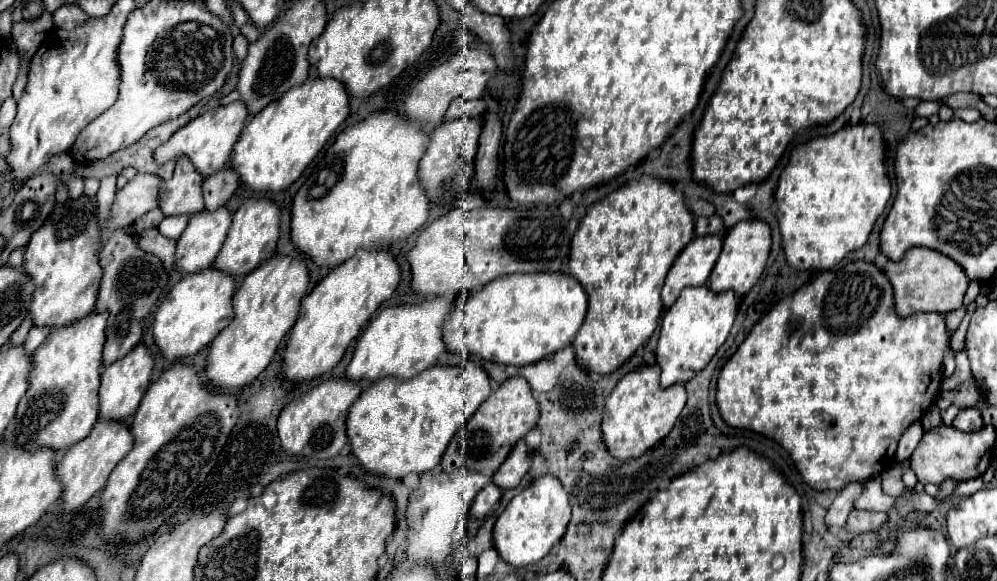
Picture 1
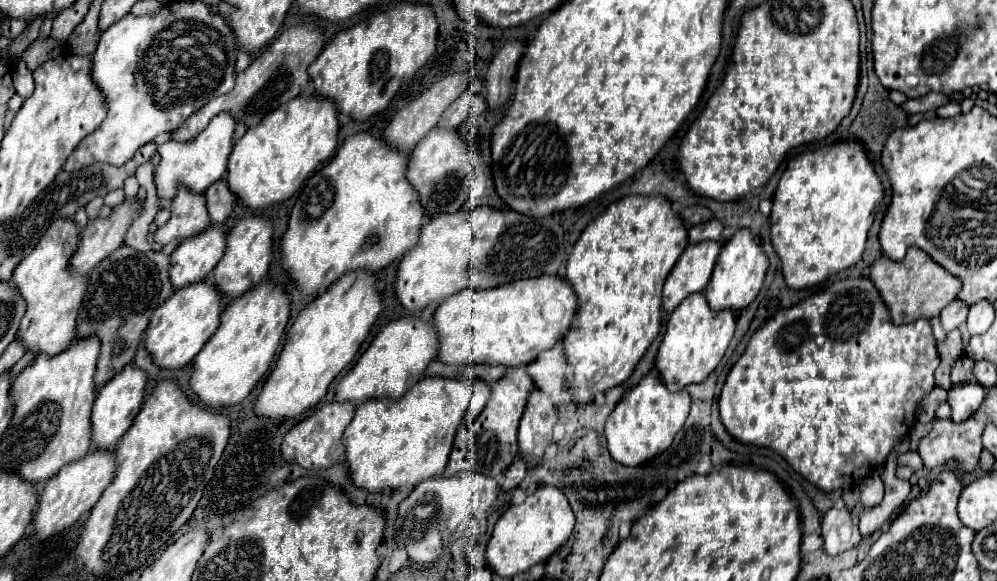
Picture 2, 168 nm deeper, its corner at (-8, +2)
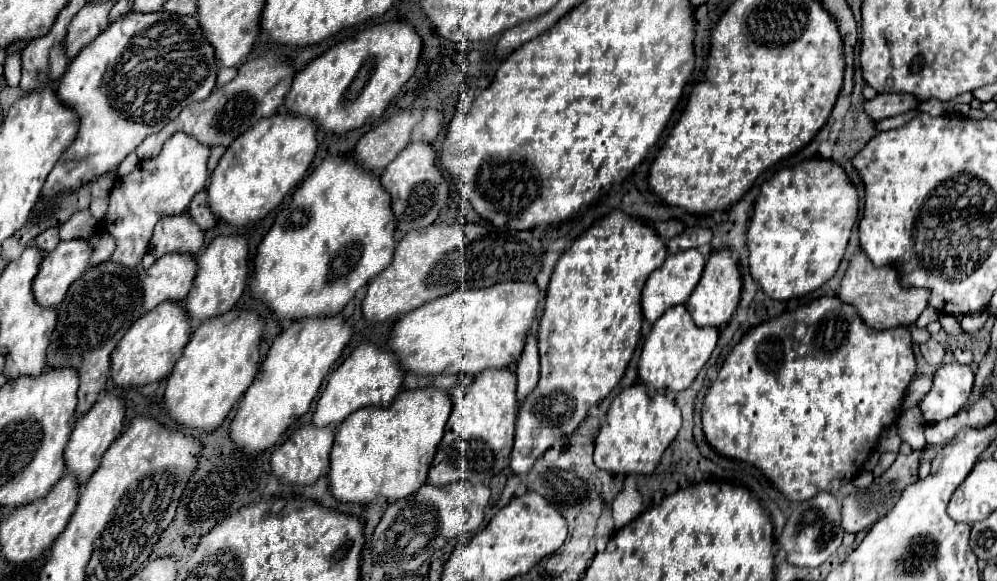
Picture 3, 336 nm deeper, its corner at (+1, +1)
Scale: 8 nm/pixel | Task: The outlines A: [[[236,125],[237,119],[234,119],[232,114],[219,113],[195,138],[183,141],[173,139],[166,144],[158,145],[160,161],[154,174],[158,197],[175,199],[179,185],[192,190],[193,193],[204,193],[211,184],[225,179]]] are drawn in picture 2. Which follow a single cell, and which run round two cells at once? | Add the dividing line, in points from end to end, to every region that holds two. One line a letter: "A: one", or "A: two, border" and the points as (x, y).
A: one

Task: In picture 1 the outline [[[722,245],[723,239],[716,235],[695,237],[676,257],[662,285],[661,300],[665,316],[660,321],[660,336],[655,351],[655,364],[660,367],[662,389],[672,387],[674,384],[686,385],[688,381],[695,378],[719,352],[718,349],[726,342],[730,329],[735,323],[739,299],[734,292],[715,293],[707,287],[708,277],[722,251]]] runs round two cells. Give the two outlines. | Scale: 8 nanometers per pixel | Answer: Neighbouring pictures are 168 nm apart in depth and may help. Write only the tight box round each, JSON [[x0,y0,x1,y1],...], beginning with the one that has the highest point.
[[662,235,723,309],[655,285,738,389]]

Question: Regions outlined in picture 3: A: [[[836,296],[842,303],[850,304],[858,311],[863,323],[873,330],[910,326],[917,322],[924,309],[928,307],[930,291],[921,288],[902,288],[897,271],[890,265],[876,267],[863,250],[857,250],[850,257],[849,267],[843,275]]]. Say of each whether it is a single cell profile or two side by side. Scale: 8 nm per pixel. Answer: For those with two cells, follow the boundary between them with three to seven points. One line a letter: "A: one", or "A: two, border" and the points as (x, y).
A: one

